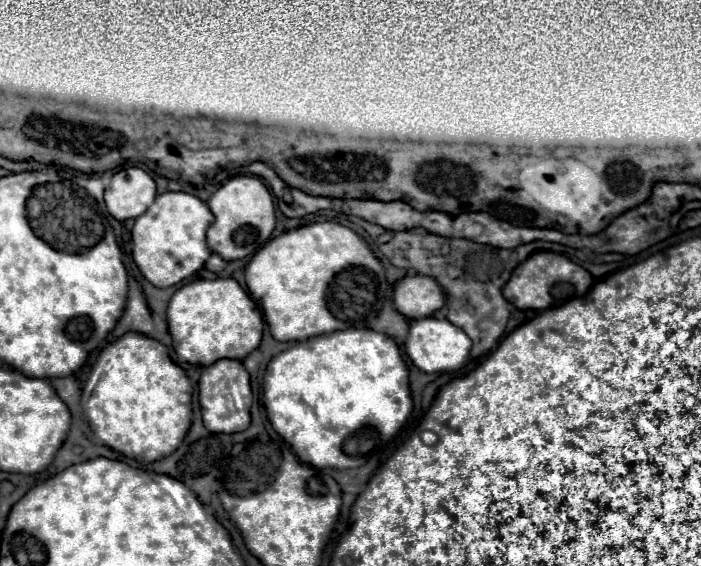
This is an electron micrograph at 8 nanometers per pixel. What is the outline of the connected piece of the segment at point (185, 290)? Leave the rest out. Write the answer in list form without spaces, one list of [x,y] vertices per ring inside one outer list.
[[[199,278],[176,290],[168,304],[168,330],[177,362],[208,366],[220,358],[242,360],[258,348],[262,338],[262,312],[234,278]]]

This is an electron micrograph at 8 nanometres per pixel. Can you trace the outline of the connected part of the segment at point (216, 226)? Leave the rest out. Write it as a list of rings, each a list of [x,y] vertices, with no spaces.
[[[236,176],[228,180],[210,196],[208,208],[214,214],[214,224],[210,224],[206,232],[206,242],[208,248],[224,260],[238,260],[258,252],[270,238],[276,224],[272,196],[256,176]]]

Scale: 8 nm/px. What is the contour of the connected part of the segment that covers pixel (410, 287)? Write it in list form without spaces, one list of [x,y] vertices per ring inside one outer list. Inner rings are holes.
[[[406,276],[394,288],[394,306],[410,320],[432,316],[444,306],[444,292],[430,276]]]

